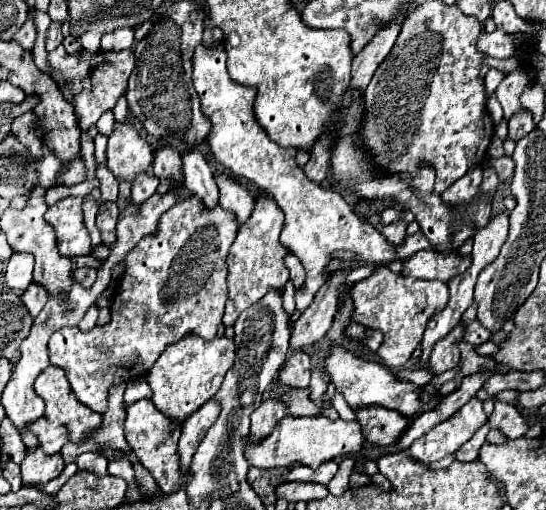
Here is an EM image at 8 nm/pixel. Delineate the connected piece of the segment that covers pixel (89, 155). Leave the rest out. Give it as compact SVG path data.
M90 131L86 133L80 133L80 149L84 153L84 159L86 159L86 169L88 169L88 181L94 179L94 143L92 143L92 137L90 137Z

